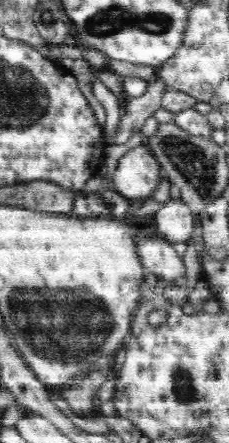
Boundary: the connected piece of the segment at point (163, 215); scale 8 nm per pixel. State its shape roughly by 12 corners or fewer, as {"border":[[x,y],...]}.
{"border":[[177,194],[155,215],[157,233],[186,243],[194,233],[193,213]]}

